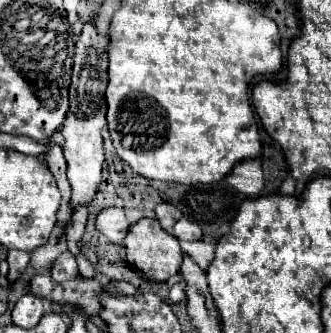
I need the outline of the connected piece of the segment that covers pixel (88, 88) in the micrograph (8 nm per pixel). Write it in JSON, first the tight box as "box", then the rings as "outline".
{"box":[62,23,108,207],"outline":[[[86,23],[74,53],[74,67],[72,67],[72,85],[70,85],[70,109],[66,121],[62,125],[62,137],[66,139],[64,157],[68,163],[68,181],[72,185],[72,207],[88,201],[96,195],[100,179],[102,179],[102,127],[106,125],[106,91],[108,85],[108,35],[98,33],[92,23]]]}

